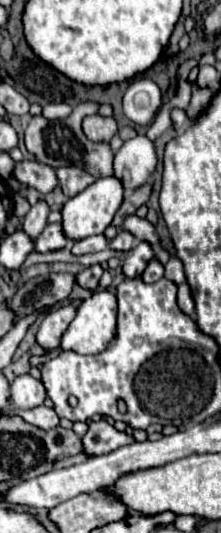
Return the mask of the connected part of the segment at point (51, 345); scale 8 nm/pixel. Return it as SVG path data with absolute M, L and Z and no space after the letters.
M72 300L60 308L50 310L38 332L36 332L36 342L44 348L44 350L54 350L60 346L60 336L64 334L64 330L68 328L68 324L72 322L72 318L76 316L76 310L80 306L80 300Z

